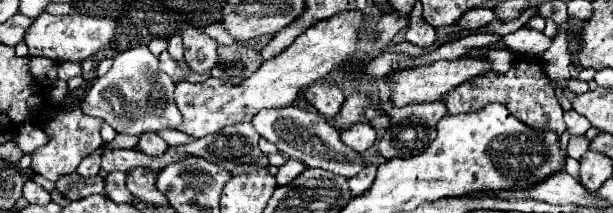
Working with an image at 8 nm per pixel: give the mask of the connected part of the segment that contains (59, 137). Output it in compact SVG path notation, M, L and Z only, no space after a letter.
M80 106L56 114L56 118L50 120L44 128L44 132L50 136L50 142L34 152L32 170L36 174L42 174L44 178L48 178L52 182L56 182L64 174L74 172L82 158L86 158L88 154L92 154L92 150L96 150L104 144L100 138L100 124L102 124L100 118L80 114Z

